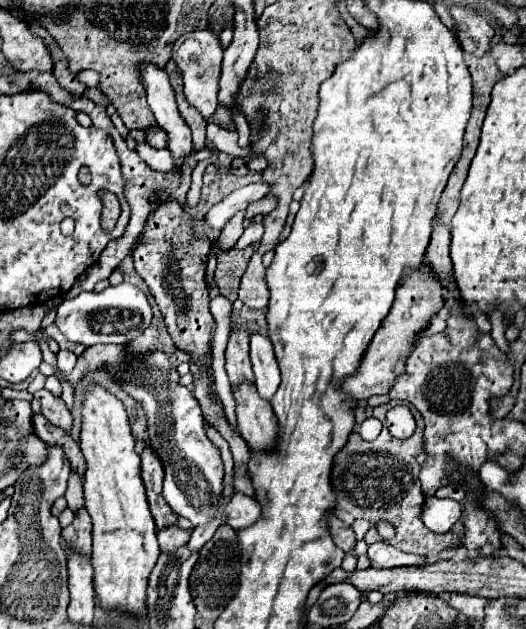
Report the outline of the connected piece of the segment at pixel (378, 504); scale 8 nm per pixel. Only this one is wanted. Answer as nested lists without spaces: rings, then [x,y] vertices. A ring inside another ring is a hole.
[[[388,401],[384,405],[374,407],[376,419],[384,419],[386,411],[392,409],[394,405],[410,405],[412,415],[416,421],[416,430],[410,439],[396,439],[392,437],[386,429],[374,439],[374,441],[364,441],[358,433],[350,433],[348,443],[336,453],[334,465],[332,465],[332,489],[336,495],[336,509],[344,509],[352,513],[354,517],[368,519],[372,523],[376,521],[388,521],[396,527],[396,537],[390,541],[392,547],[414,553],[414,555],[434,555],[440,553],[442,549],[450,545],[458,545],[458,539],[450,533],[436,535],[420,519],[422,513],[422,503],[424,495],[418,487],[418,473],[420,465],[416,457],[422,453],[422,439],[424,439],[424,419],[418,409],[414,409],[412,403],[404,401]]]

